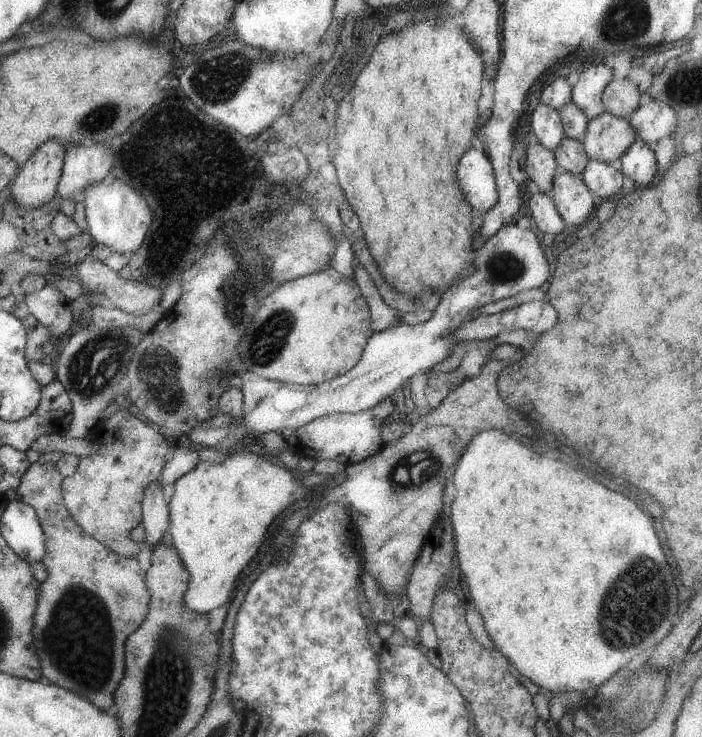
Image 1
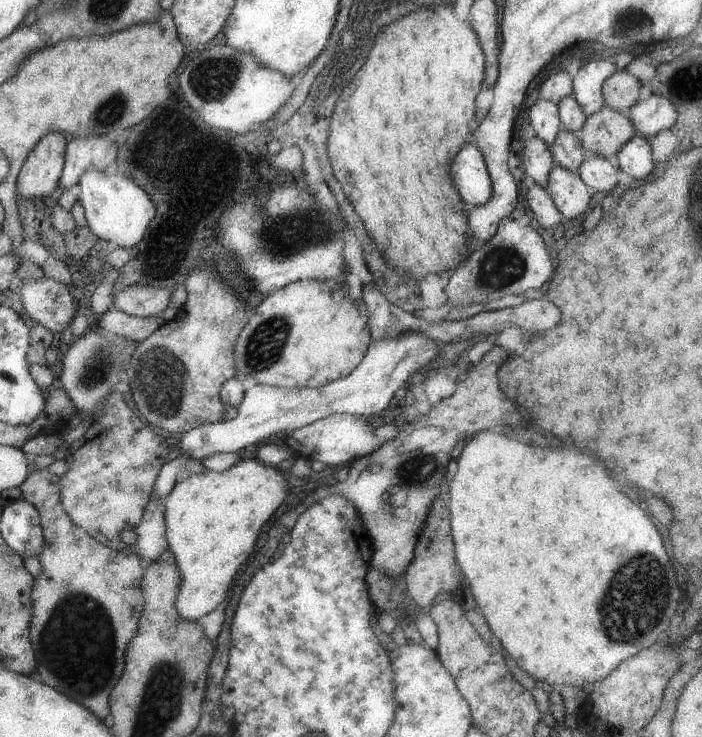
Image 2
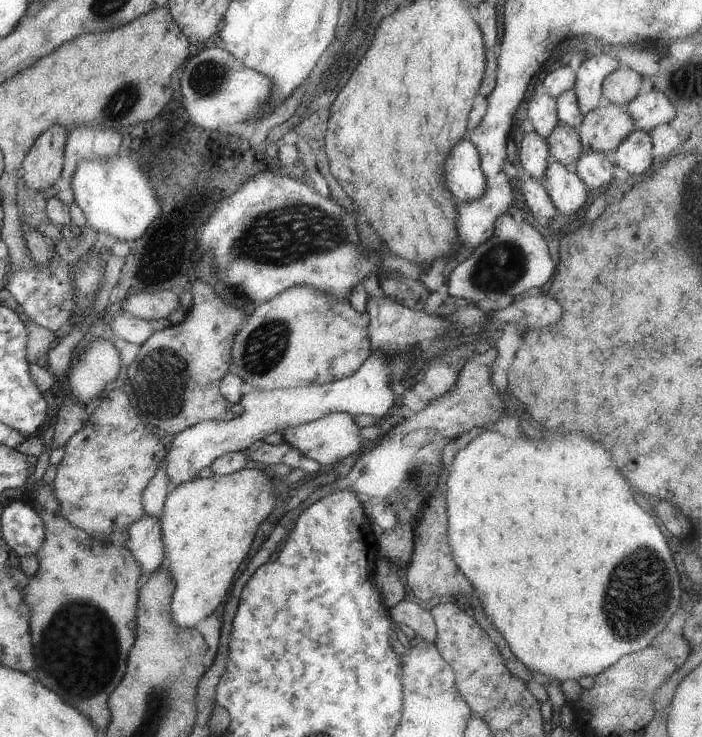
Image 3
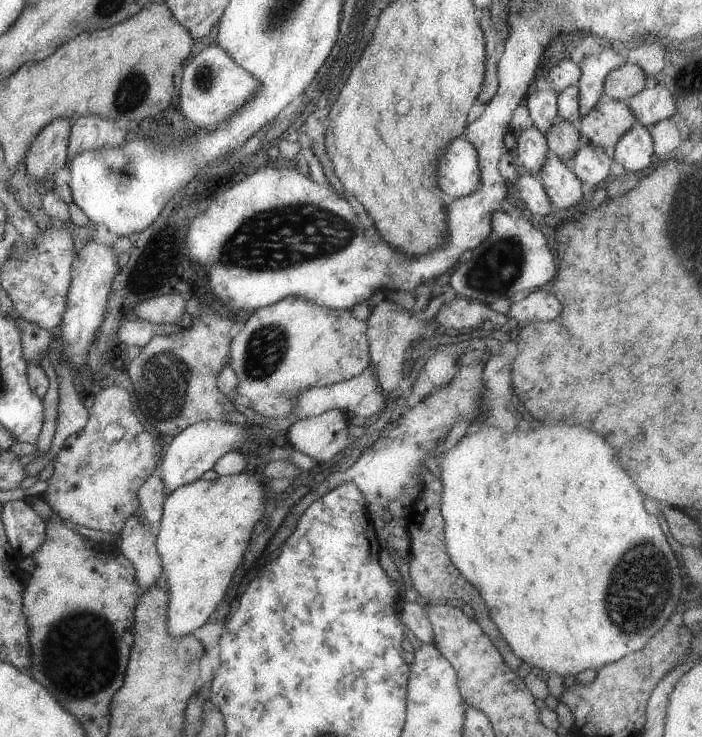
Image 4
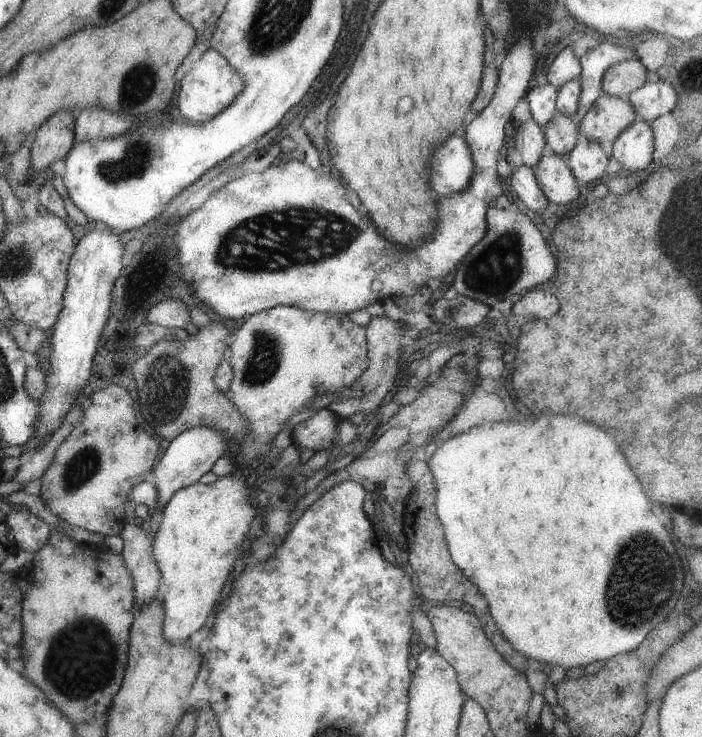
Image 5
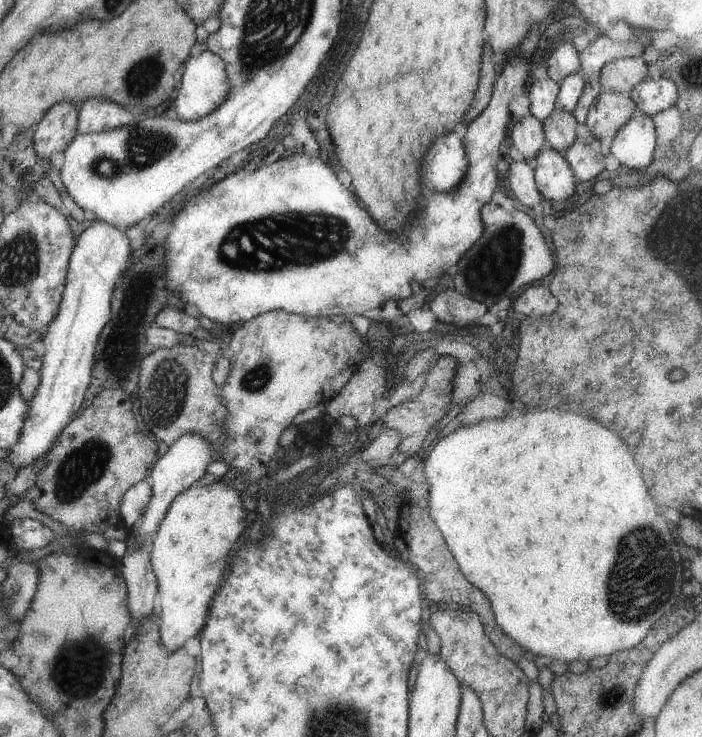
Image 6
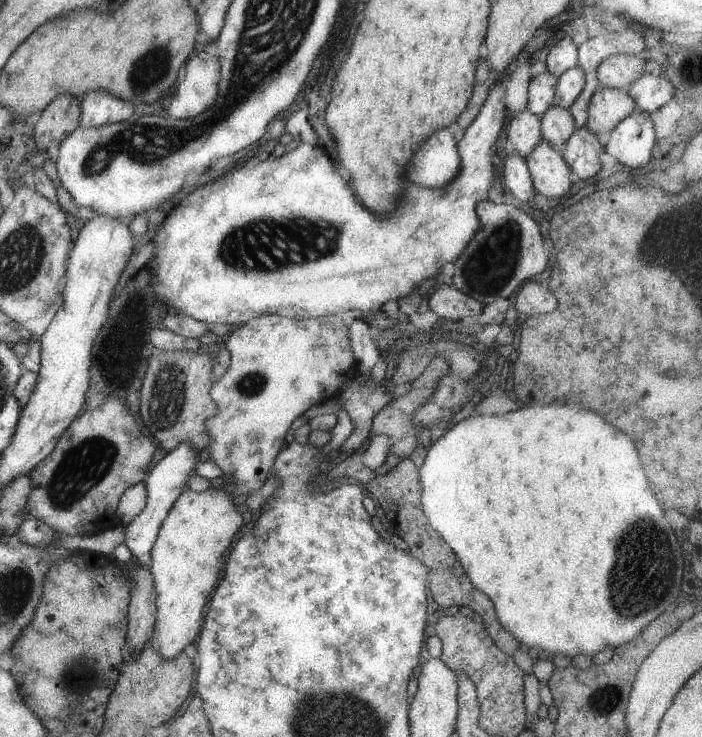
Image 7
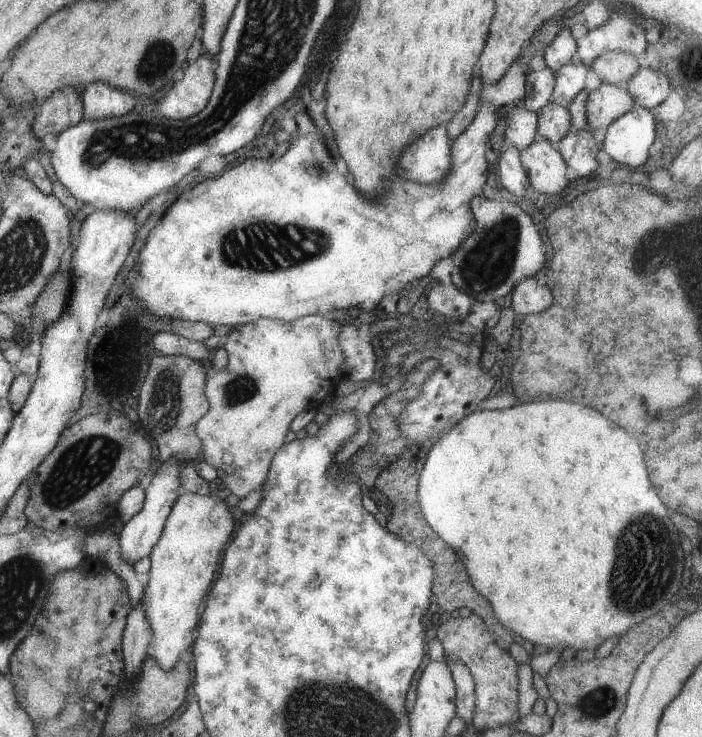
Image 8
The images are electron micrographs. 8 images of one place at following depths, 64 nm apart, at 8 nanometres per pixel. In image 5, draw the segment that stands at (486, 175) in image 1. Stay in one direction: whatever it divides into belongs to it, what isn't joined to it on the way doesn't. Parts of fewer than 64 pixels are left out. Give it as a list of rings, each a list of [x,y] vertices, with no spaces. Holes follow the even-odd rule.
[[[451,136],[431,156],[429,182],[439,196],[451,196],[467,188],[473,174],[469,147],[463,138]]]

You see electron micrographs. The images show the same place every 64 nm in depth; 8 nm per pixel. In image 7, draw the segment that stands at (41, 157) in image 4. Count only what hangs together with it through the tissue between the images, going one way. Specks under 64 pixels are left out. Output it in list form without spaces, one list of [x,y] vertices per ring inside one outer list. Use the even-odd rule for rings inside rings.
[[[67,93],[57,95],[33,124],[33,140],[37,150],[46,152],[48,146],[58,144],[78,127],[80,99]]]

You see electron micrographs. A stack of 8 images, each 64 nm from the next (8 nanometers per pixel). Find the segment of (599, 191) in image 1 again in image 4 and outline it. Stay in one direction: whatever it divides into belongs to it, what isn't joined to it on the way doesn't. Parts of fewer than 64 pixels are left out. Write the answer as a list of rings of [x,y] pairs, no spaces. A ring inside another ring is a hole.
[[[581,144],[569,165],[581,183],[598,186],[602,180],[607,178],[611,162],[612,160],[603,149]]]

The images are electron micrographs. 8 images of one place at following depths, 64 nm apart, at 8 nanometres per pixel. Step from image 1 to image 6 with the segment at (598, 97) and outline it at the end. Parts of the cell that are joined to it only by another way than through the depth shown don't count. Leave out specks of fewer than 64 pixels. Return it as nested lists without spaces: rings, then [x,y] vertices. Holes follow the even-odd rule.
[[[602,34],[593,41],[578,52],[584,85],[571,114],[579,125],[583,124],[591,102],[601,92],[598,81],[601,67],[621,57],[639,57],[642,51],[639,42],[633,44],[618,41],[614,34]]]

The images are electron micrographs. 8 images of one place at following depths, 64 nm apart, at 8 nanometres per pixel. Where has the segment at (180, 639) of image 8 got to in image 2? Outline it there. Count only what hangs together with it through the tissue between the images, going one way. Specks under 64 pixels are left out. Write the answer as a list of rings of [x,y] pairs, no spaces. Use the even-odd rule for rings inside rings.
[[[242,457],[224,471],[203,469],[199,474],[186,474],[168,492],[163,506],[167,549],[180,572],[180,587],[174,605],[182,619],[197,620],[217,608],[229,592],[237,568],[249,558],[255,538],[267,518],[283,504],[289,476],[277,467],[265,466],[256,458]]]

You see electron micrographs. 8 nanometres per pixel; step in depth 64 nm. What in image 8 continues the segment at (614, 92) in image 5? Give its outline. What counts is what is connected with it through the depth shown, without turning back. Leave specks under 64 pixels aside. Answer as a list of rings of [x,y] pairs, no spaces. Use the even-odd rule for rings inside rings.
[[[625,51],[604,52],[590,64],[590,69],[602,83],[617,86],[624,86],[638,68],[636,56]]]

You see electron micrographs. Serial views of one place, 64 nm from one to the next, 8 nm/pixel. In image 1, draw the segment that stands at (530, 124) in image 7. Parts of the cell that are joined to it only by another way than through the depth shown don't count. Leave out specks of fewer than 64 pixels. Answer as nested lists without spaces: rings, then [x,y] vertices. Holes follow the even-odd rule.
[[[539,142],[529,144],[525,155],[525,170],[539,193],[548,194],[557,166],[554,154]]]

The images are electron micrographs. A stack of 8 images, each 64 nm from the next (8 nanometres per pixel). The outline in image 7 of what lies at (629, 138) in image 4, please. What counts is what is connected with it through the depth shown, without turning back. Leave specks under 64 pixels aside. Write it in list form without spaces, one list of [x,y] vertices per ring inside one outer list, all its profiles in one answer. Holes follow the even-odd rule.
[[[637,106],[611,130],[604,147],[607,154],[616,158],[626,168],[639,168],[651,158],[652,148],[659,144],[654,133],[650,114]]]

